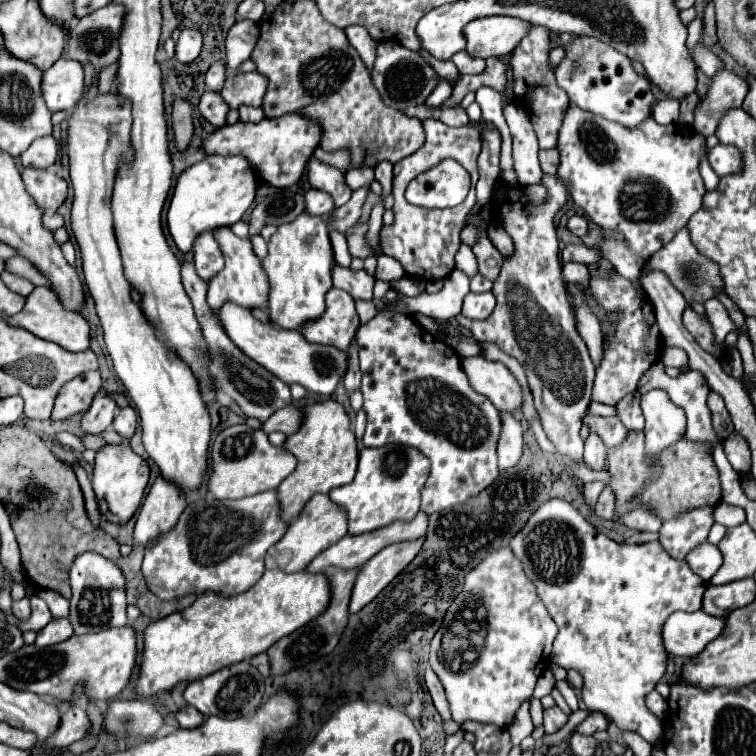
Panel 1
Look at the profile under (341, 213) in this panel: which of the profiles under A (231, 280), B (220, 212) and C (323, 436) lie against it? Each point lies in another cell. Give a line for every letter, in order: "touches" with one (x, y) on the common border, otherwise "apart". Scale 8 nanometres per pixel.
A: apart
B: apart
C: apart

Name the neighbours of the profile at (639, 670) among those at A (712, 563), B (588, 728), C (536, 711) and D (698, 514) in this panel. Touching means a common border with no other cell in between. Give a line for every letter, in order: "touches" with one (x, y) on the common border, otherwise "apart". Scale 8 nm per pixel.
A: touches (693, 571)
B: touches (604, 713)
C: apart
D: touches (668, 552)

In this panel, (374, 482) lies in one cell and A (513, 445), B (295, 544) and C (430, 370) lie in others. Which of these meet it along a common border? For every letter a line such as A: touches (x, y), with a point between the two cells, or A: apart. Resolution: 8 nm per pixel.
A: apart
B: touches (342, 509)
C: touches (418, 451)

